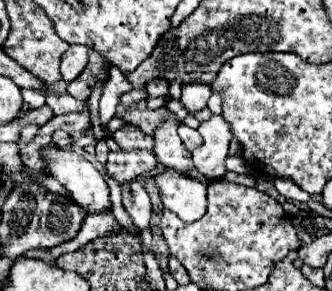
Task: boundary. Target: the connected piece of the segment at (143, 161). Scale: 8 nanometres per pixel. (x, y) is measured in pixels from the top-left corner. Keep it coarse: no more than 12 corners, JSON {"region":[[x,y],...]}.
{"region":[[110,151],[106,171],[118,183],[156,169],[150,151]]}

